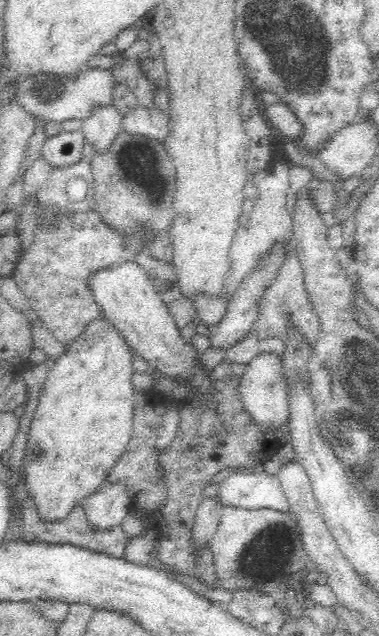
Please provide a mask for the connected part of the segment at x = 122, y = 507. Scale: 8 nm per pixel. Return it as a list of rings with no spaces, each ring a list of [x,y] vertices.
[[[122,486],[100,490],[82,500],[80,509],[86,515],[87,528],[94,534],[122,523],[129,514],[129,500]]]

